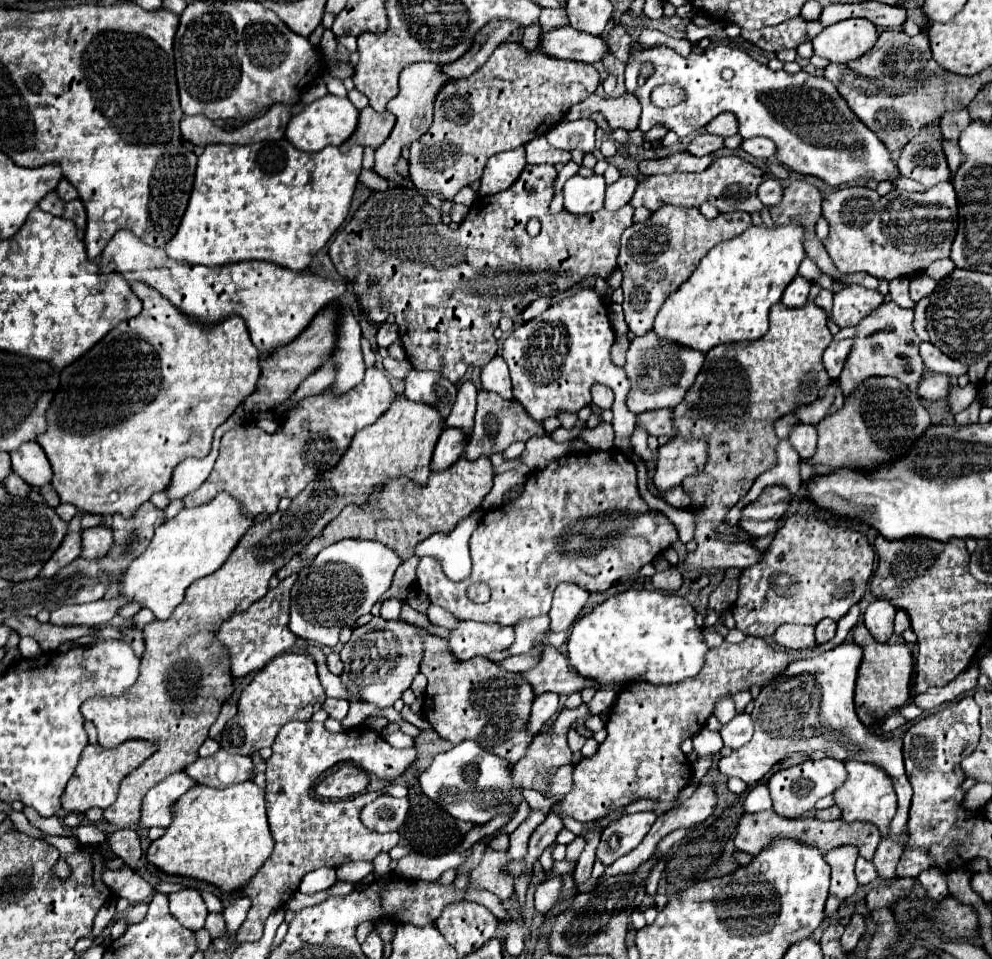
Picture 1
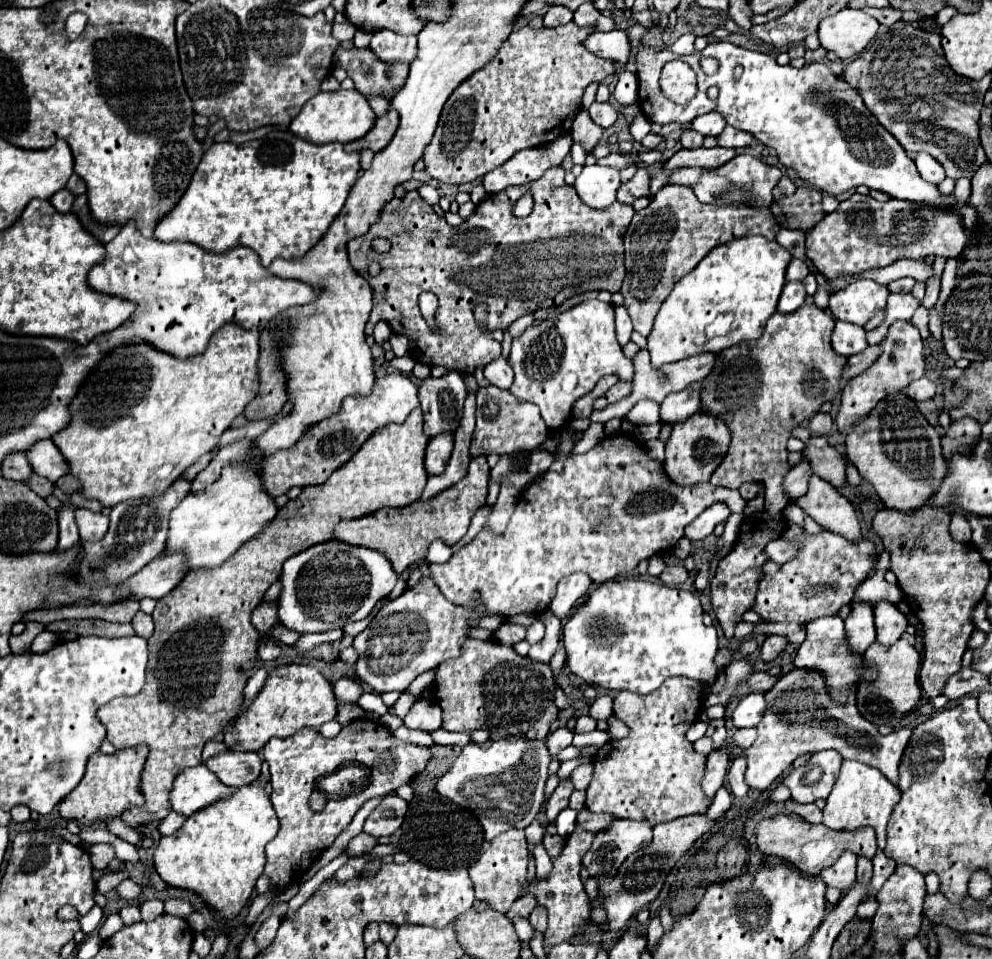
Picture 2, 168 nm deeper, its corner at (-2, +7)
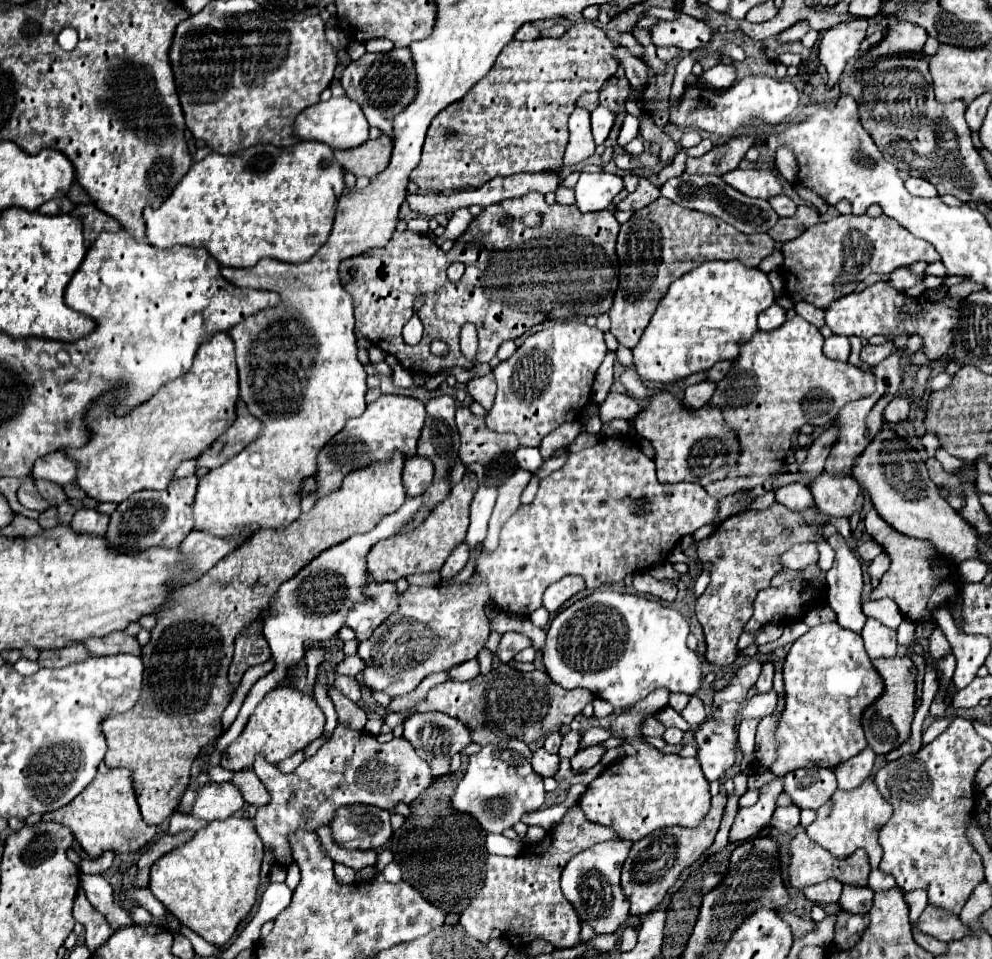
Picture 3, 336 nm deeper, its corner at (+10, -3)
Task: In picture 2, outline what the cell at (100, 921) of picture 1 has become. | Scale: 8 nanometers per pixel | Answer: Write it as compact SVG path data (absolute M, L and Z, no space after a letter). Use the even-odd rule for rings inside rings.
M132 880L122 881L116 889L117 894L126 900L133 900L142 894L142 888Z

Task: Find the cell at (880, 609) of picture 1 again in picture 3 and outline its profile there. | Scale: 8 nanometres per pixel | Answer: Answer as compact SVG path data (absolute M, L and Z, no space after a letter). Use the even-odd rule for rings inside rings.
M867 618L867 624L861 632L863 640L865 640L865 650L869 654L869 658L889 658L895 656L897 652L897 638L895 638L895 630L887 628L885 624L881 624L875 618Z

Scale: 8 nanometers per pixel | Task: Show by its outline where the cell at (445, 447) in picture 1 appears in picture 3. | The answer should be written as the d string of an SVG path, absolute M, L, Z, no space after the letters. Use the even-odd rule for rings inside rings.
M411 456L405 460L403 484L405 484L407 496L423 494L427 490L427 486L431 484L431 478L433 478L433 470L431 470L431 462L427 462L427 458Z

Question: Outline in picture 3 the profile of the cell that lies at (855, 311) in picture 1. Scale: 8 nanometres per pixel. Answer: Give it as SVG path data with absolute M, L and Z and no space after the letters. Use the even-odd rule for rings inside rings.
M877 282L873 286L867 286L861 292L851 292L825 308L825 324L833 330L837 336L859 336L869 340L875 334L919 334L923 336L923 352L929 360L941 358L953 340L951 330L957 324L959 316L959 300L951 300L943 296L941 300L929 300L927 296L909 298L903 292L895 290L889 282Z

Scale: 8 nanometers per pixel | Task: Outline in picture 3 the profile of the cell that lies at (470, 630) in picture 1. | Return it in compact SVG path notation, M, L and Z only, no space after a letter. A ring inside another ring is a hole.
M505 632L499 646L497 646L497 658L501 662L509 662L517 652L521 652L523 648L531 646L531 640L519 632Z

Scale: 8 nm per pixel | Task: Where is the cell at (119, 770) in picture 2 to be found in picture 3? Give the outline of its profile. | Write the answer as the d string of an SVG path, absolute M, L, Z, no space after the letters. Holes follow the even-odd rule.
M111 768L107 774L97 772L97 778L79 794L79 798L73 798L67 806L59 810L47 812L43 820L71 828L75 840L91 858L97 858L107 850L135 852L157 834L157 826L149 826L141 818L133 792L131 770L127 768Z

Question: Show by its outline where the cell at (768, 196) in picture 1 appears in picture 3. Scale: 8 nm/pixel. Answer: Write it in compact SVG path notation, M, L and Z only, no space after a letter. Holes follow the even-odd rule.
M777 194L777 196L769 198L769 204L771 204L771 208L779 216L793 216L795 214L795 208L797 208L797 204L789 196L785 196L785 194Z

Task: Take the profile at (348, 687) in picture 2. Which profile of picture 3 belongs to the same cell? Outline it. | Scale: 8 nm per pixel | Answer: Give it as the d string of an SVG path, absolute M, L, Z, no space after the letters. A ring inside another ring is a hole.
M339 676L339 678L335 678L333 688L337 688L343 696L347 696L347 698L353 700L353 702L359 702L359 698L361 698L361 690L359 690L359 684L357 684L355 678Z

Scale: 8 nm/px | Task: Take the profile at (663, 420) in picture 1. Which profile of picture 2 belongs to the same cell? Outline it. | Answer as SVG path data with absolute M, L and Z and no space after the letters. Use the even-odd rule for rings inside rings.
M693 382L683 392L669 394L661 402L661 422L683 422L695 414L701 404L701 386L701 382Z

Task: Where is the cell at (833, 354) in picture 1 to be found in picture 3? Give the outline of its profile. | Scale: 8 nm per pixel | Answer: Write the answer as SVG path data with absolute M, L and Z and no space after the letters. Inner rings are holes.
M831 336L831 338L825 340L823 352L831 360L847 362L847 358L849 358L849 340L843 338L843 336Z

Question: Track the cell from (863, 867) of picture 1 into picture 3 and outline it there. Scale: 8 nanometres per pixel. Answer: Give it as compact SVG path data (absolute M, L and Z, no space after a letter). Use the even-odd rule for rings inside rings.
M843 886L839 906L849 914L867 914L873 904L873 890L867 886Z

